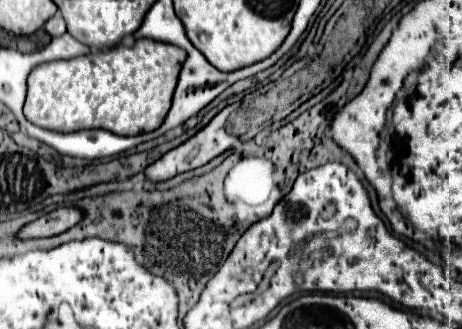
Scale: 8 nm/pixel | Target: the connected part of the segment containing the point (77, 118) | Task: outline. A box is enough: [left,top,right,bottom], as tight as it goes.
[23,38,187,136]

